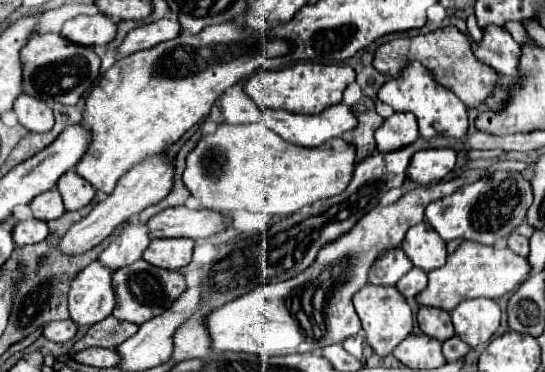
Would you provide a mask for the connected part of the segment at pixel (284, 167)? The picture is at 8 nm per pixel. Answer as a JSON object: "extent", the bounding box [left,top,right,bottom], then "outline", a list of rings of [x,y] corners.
{"extent":[184,124,356,216],"outline":[[[220,124],[214,134],[202,136],[186,158],[184,184],[204,208],[218,212],[264,212],[290,216],[302,206],[334,196],[354,172],[356,150],[342,138],[326,140],[316,148],[304,148],[282,140],[276,132],[258,124]]]}

